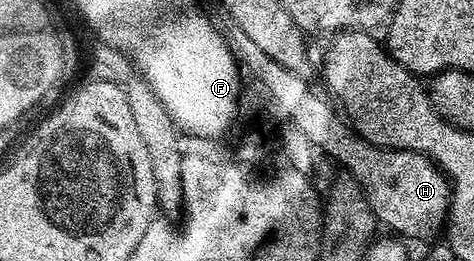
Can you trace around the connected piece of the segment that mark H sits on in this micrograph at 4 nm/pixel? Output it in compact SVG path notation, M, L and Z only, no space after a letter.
M230 16L222 19L222 26L229 30L233 42L245 52L249 64L260 81L268 87L279 102L292 126L299 128L320 153L337 162L344 162L360 179L369 192L376 213L383 216L403 236L412 236L423 244L443 244L449 240L449 227L458 203L458 189L453 174L427 152L428 149L413 147L376 146L363 139L337 110L325 107L325 102L311 95L296 75L291 75L265 57L261 46L245 34L244 30Z

